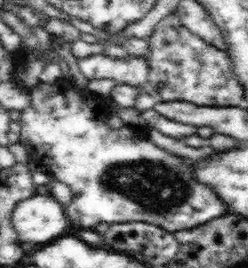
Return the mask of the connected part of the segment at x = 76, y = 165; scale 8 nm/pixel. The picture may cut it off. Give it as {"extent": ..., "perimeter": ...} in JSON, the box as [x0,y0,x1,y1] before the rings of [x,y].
{"extent":[20,83,226,233],"perimeter":[[[49,83],[35,85],[28,107],[20,114],[20,143],[27,148],[27,164],[32,176],[35,173],[47,173],[50,175],[49,183],[57,180],[69,187],[72,202],[65,212],[75,224],[89,228],[101,222],[117,224],[141,220],[174,233],[195,228],[226,213],[219,198],[207,186],[197,184],[197,180],[191,176],[191,166],[185,164],[185,158],[171,156],[149,142],[149,139],[129,138],[125,136],[125,128],[111,130],[107,124],[108,117],[99,112],[97,106],[89,108],[87,100],[83,106],[69,102],[59,86],[49,86]]]}

